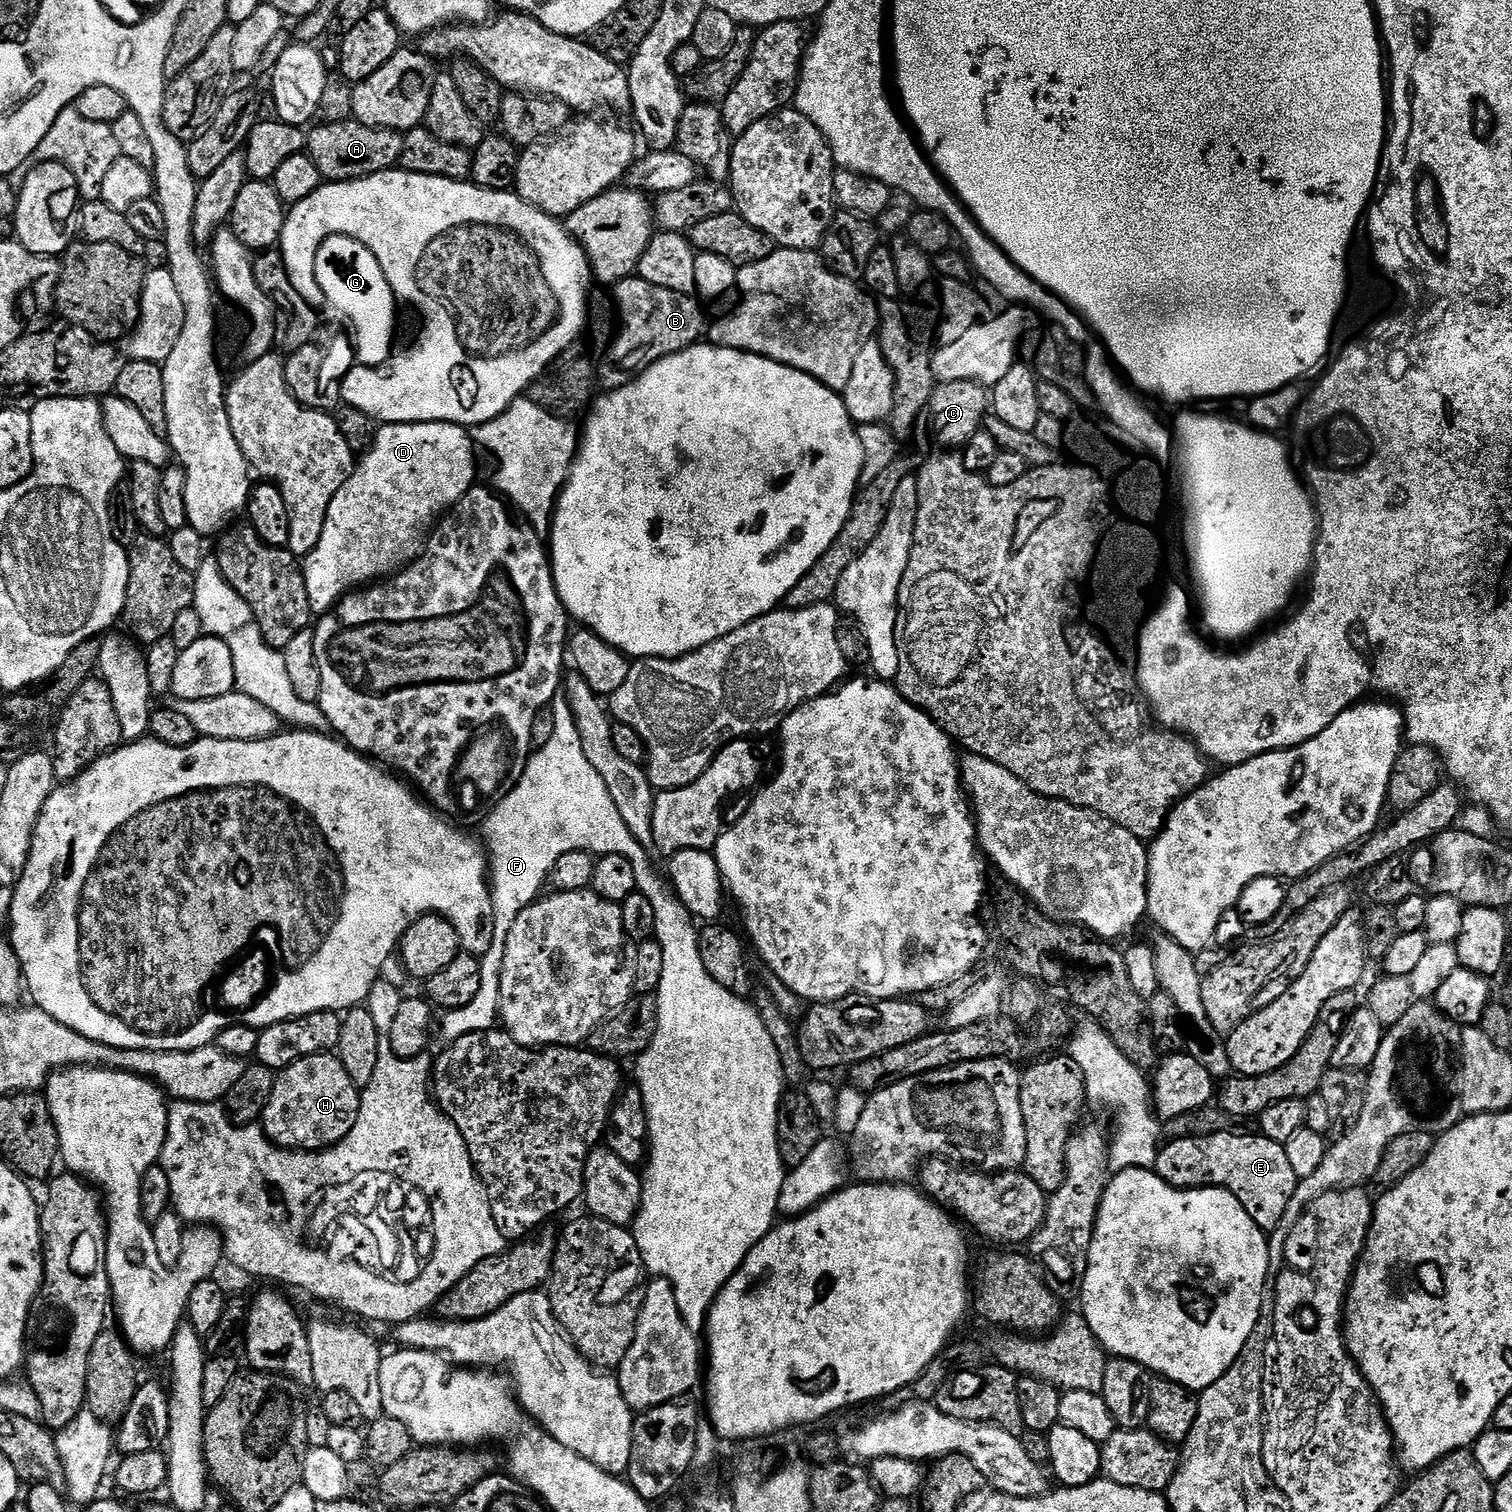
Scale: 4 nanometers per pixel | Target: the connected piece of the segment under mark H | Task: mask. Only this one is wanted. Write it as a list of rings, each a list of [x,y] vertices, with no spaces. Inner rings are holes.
[[[335,1054],[307,1056],[296,1060],[276,1077],[270,1102],[266,1102],[262,1117],[264,1133],[279,1148],[320,1152],[342,1142],[342,1138],[354,1130],[354,1122],[358,1122],[360,1093],[361,1089],[350,1082],[346,1066],[342,1066]]]

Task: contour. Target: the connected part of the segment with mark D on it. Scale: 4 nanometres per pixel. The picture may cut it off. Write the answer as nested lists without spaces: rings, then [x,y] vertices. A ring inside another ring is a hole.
[[[431,420],[429,424],[381,423],[376,429],[376,437],[371,448],[359,457],[358,463],[348,476],[348,481],[340,487],[338,494],[334,494],[334,498],[330,502],[330,510],[326,510],[326,526],[322,526],[322,538],[318,538],[318,546],[314,546],[314,550],[309,556],[303,557],[302,567],[304,570],[304,581],[306,582],[306,594],[310,598],[310,606],[313,613],[331,613],[346,594],[359,589],[361,586],[371,585],[381,578],[391,577],[397,570],[407,568],[423,552],[432,529],[436,527],[441,517],[447,513],[449,508],[454,507],[477,483],[475,451],[477,452],[477,449],[474,447],[474,441],[469,429],[459,424],[443,424],[437,420]]]

